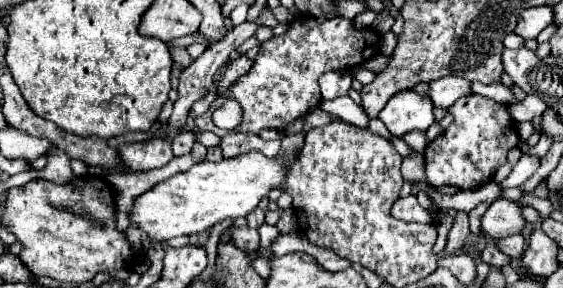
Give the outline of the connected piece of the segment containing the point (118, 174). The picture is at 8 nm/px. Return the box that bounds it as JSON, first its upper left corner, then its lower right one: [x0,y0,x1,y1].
[106,155,198,232]

